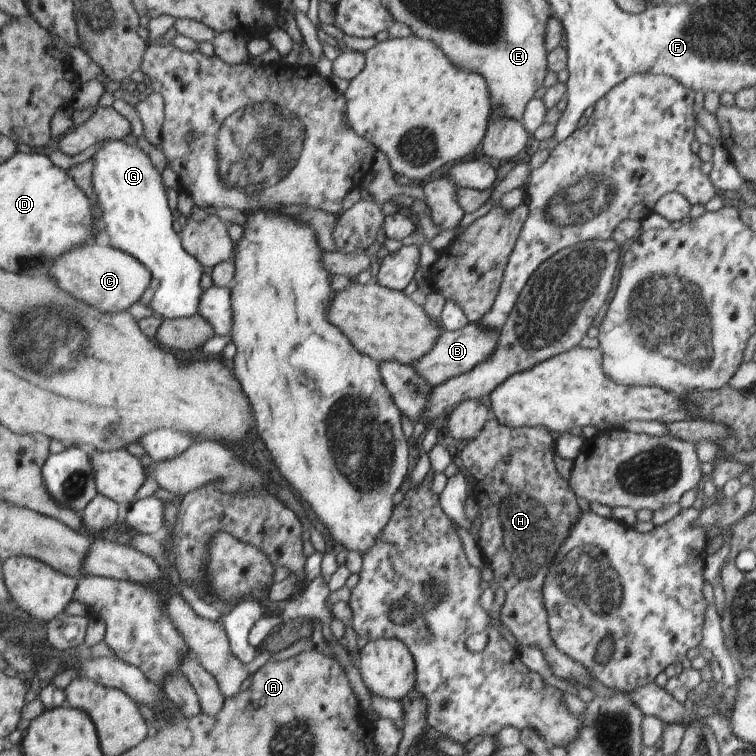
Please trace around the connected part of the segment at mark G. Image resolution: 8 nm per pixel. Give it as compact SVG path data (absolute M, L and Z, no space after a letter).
M108 139L95 153L92 183L102 209L102 220L110 238L109 244L116 249L131 253L152 272L152 283L142 296L141 303L165 319L189 318L200 311L201 286L199 286L198 258L187 252L179 232L179 225L173 220L173 212L167 200L167 187L163 184L161 172L151 162L151 156L139 146L128 144L121 139Z

